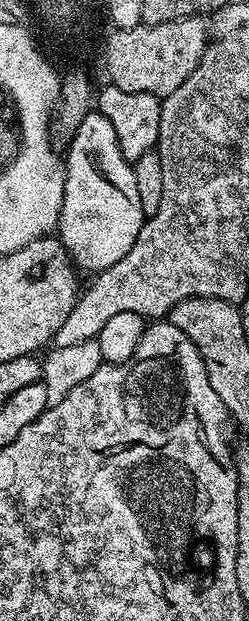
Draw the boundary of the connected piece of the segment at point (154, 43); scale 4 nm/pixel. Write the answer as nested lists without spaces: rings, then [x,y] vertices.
[[[201,16],[181,17],[168,23],[143,23],[131,29],[114,29],[105,39],[110,42],[106,73],[109,84],[133,93],[151,93],[153,97],[161,99],[176,91],[176,87],[180,87],[180,83],[192,75],[196,63],[200,63],[208,44],[208,25]]]

